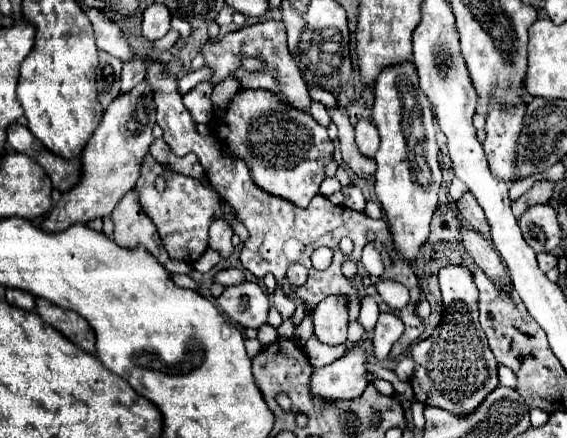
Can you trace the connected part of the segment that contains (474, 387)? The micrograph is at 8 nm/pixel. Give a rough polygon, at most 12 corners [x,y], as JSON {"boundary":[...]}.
{"boundary":[[467,265],[439,269],[443,319],[409,349],[423,405],[471,413],[499,385]]}

